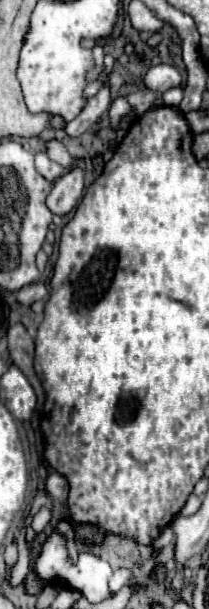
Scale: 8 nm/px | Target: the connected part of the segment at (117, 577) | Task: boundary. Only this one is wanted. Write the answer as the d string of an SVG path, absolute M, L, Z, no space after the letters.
M122 567L122 569L118 569L116 573L114 573L114 577L110 579L110 589L112 591L118 591L124 583L126 583L126 579L132 575L132 569L128 569L128 567Z

